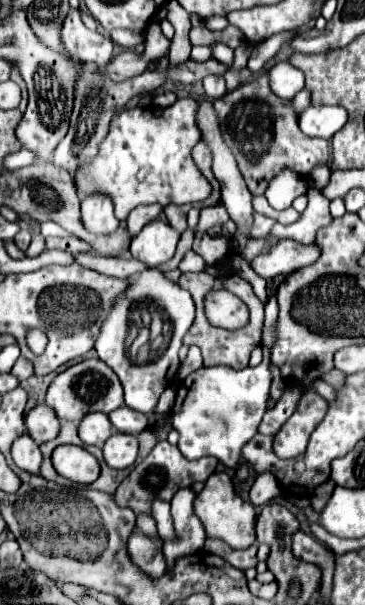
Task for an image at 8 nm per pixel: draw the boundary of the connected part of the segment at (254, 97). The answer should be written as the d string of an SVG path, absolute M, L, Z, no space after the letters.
M260 74L258 78L240 84L234 92L214 100L214 108L220 116L222 136L230 150L234 150L240 172L252 194L264 194L268 182L284 168L308 176L316 164L328 164L330 160L330 142L312 140L302 134L290 100L282 100L270 90L266 74Z

